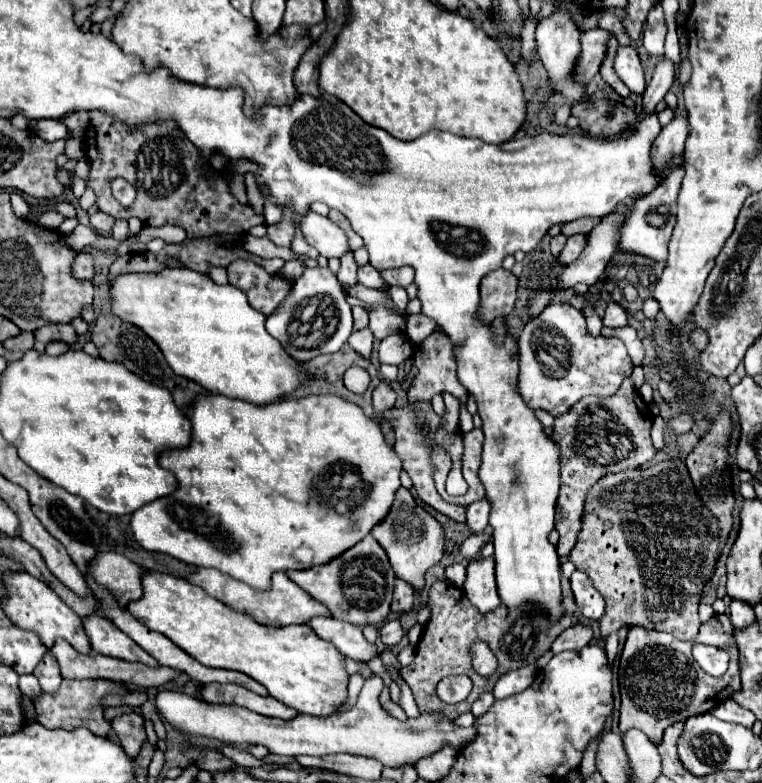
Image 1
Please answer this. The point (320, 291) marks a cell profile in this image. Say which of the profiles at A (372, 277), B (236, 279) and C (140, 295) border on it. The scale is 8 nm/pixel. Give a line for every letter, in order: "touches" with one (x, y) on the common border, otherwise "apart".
A: apart
B: touches (282, 301)
C: touches (280, 343)

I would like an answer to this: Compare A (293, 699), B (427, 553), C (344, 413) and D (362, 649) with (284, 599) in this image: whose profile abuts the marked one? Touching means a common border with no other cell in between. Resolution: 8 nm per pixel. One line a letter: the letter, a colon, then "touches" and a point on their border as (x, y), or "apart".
A: touches (240, 611)
B: apart
C: touches (241, 580)
D: touches (317, 616)

